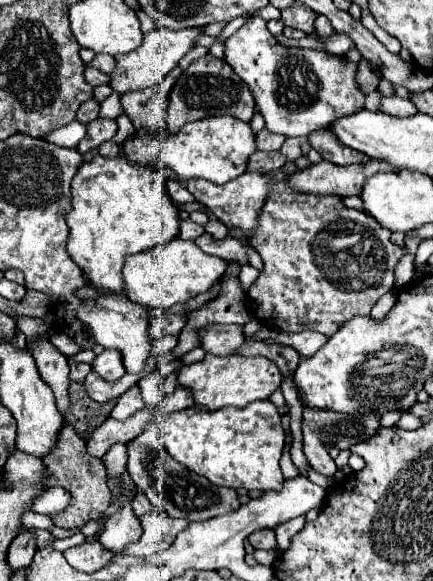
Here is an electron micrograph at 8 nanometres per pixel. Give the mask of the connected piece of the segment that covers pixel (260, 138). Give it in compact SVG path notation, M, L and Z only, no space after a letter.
M265 129L255 135L255 143L257 143L257 149L259 149L259 151L277 151L285 139L287 139L287 137L273 135L273 133L265 131Z

